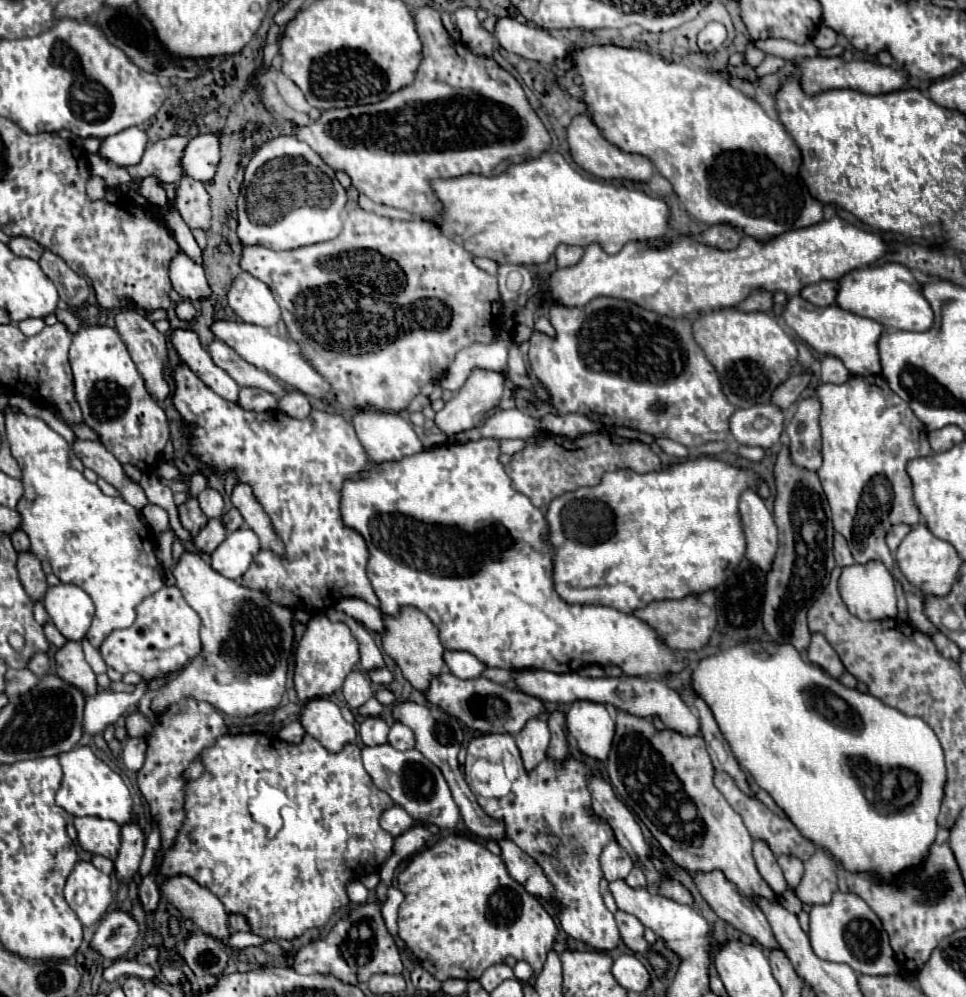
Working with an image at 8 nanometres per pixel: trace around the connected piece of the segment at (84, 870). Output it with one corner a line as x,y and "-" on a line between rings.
78,861
66,881
64,897
82,925
92,927
112,903
110,877
100,873
90,861

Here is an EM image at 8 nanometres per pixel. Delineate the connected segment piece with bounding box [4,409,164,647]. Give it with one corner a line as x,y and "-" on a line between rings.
4,409
4,417
12,457
22,469
24,495
16,505
16,513
22,519
20,529
30,539
30,551
40,561
48,561
52,565
54,575
62,583
78,585
92,597
96,613
86,637
90,637
90,643
94,647
100,647
100,641
104,641
108,633
132,625
136,619
136,605
164,585
164,573
162,565
156,559
152,535
148,527
142,523
138,509
134,509
120,497
104,495
96,483
90,483
80,471
70,467
68,441
60,437
54,429
50,429
42,419
28,417
18,409

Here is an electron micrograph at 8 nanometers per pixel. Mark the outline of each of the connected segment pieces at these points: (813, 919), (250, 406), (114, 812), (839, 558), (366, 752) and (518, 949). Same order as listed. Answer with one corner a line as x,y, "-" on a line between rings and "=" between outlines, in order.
836,891
828,905
814,905
810,911
810,943
820,959
846,963
862,975
898,973
894,953
880,919
856,893
=
242,387
242,389
240,389
238,405
240,405
242,409
260,413
260,411
274,411
274,409
278,407
278,401
276,401
276,397
272,397
270,393
264,393
262,389
=
82,745
70,749
68,753
58,753
58,763
62,767
62,783
56,793
56,803
70,815
94,815
112,819
118,825
124,825
124,821
132,817
132,799
122,777
114,773
102,759
98,759
90,747
=
834,533
834,557
836,557
836,565
838,567
846,567
846,565
854,565
854,559
850,555
848,543
840,533
=
390,743
362,747
362,761
364,761
364,769
372,777
374,785
378,789
386,791
396,805
404,807
412,819
436,823
442,829
456,829
460,811
452,799
448,783
442,777
440,769
434,763
430,763
418,749
398,751
=
454,833
442,837
432,847
426,847
410,857
396,877
404,901
398,913
398,935
408,945
418,963
438,981
446,979
478,979
490,965
502,963
506,957
526,961
534,973
540,973
548,949
552,949
558,927
542,901
508,877
498,855
490,853
482,843
476,843

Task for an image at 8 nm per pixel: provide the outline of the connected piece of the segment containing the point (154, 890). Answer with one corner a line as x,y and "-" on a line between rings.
148,875
142,879
142,883
138,887
138,897
140,897
140,903
146,913
156,911
158,901
160,901
160,887
158,887
158,881
154,875

